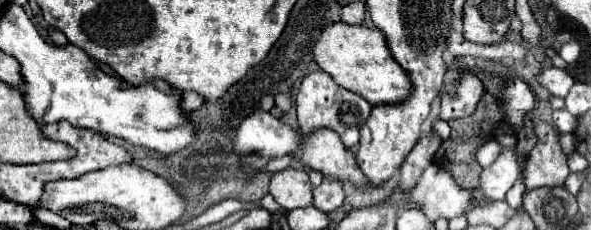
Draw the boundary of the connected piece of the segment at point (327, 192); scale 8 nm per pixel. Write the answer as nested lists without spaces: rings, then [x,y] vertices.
[[[324,180],[318,188],[314,188],[314,202],[312,206],[324,214],[340,208],[344,202],[344,190],[340,182]]]

